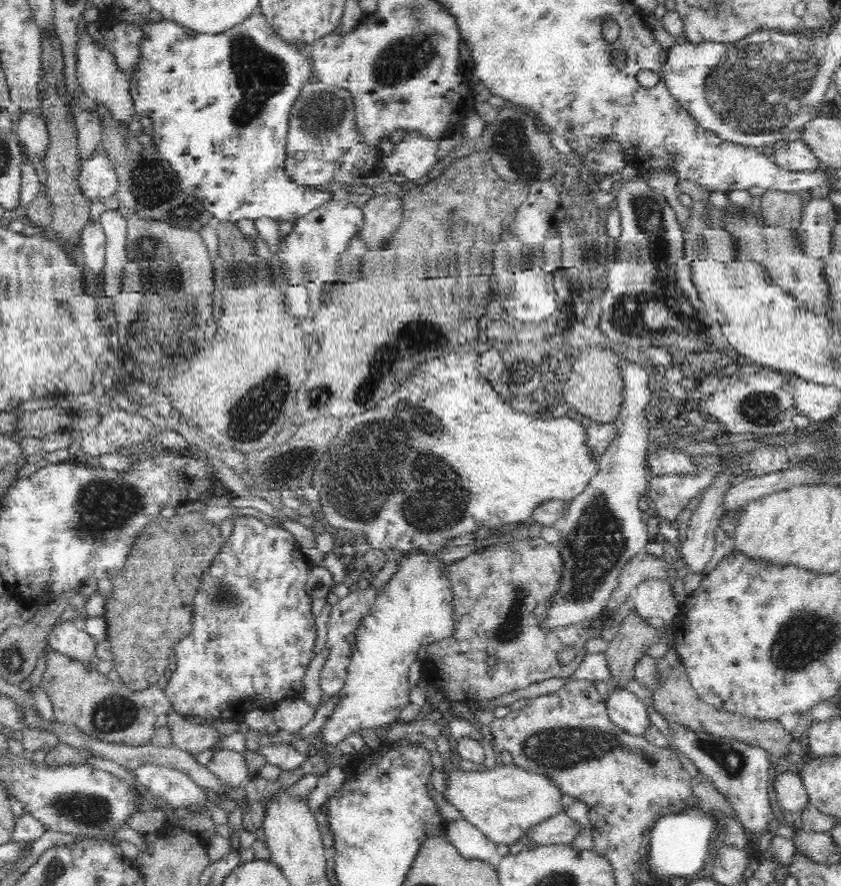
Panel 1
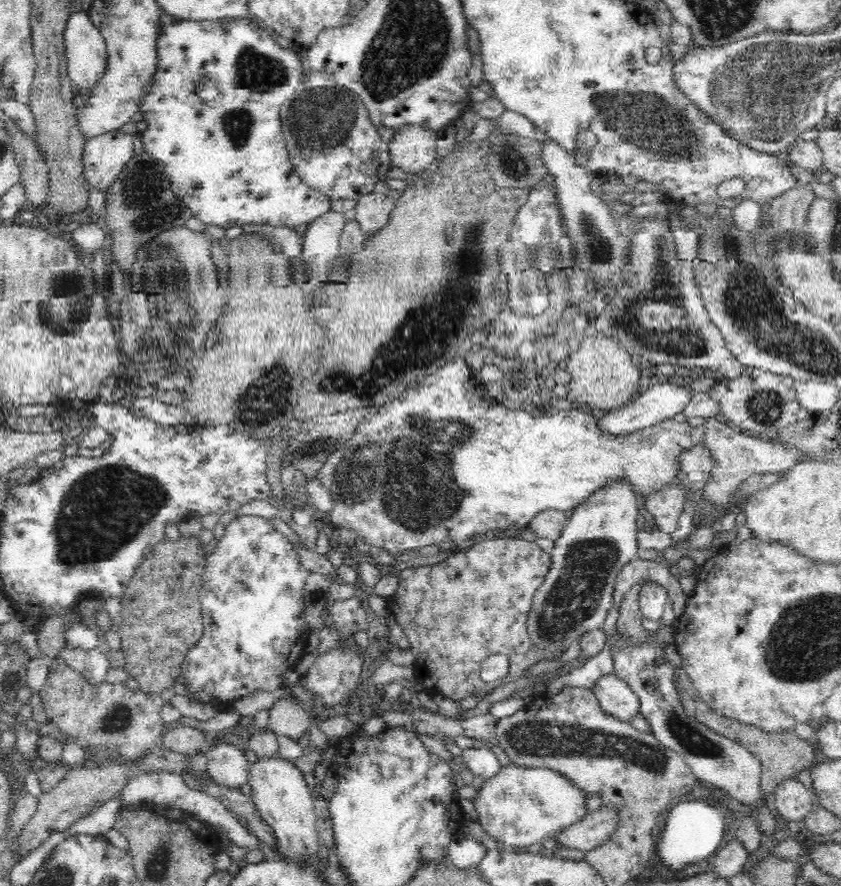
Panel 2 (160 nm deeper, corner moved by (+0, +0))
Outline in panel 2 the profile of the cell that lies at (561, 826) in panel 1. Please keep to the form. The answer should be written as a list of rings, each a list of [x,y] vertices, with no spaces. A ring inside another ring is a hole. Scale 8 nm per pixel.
[[[602,806],[576,820],[570,826],[560,830],[553,838],[565,848],[576,848],[581,851],[592,850],[603,843],[616,830],[617,814],[615,809]]]

